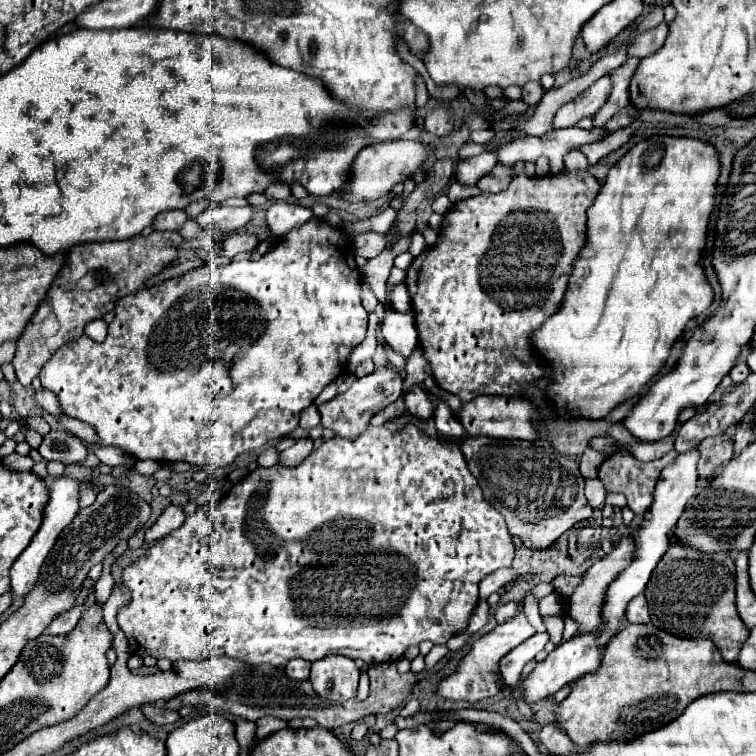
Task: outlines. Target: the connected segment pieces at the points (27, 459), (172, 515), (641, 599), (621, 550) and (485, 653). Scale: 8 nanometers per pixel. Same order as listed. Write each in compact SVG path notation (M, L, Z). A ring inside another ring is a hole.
M12 453L12 455L4 457L2 463L4 463L8 469L12 469L12 471L24 471L24 473L30 471L32 465L34 465L34 461L32 461L30 455L18 455L18 453Z
M168 505L168 507L164 509L164 513L158 517L158 521L146 531L146 539L144 539L144 541L150 545L150 543L154 543L156 539L168 535L170 531L174 531L174 529L178 529L178 527L182 525L184 517L186 517L186 515L184 515L184 511L182 511L180 507Z
M636 595L628 607L626 607L626 617L630 623L650 623L650 613L648 613L648 603L644 595Z
M628 533L628 535L620 537L620 541L612 549L612 553L602 557L598 563L594 563L584 573L584 577L582 577L584 581L574 589L574 593L570 597L570 609L568 609L568 615L572 619L576 619L578 625L580 625L578 631L590 631L592 627L598 627L602 623L602 605L604 605L604 599L606 599L606 591L608 591L610 583L634 561L634 551L636 551L636 541L634 541L632 533Z
M524 613L508 619L506 623L496 625L494 631L490 631L490 633L482 635L480 639L476 639L470 647L470 653L460 659L454 673L450 673L448 677L444 677L438 683L436 697L450 699L450 701L480 701L480 699L498 695L500 693L500 659L506 653L510 653L514 647L524 643L528 637L532 637L534 633L536 631L534 631L534 627L530 627Z

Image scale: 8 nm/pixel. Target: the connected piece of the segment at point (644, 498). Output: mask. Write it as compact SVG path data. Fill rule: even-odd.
M616 451L614 455L610 455L610 457L604 459L604 463L602 463L600 471L598 471L598 477L604 481L606 491L610 491L610 493L624 493L626 495L628 507L634 511L634 515L644 515L650 509L652 501L654 501L654 487L658 483L660 471L666 465L670 465L676 457L678 457L678 453L676 451L670 451L670 453L666 453L660 459L654 459L650 463L642 463L642 461L638 461L628 451Z

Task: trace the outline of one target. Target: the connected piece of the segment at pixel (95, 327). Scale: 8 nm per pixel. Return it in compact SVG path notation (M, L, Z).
M96 319L96 321L90 321L88 325L86 325L86 331L84 331L88 337L92 337L92 339L96 339L96 341L100 341L102 337L104 337L104 333L106 333L106 323L102 321L102 319Z

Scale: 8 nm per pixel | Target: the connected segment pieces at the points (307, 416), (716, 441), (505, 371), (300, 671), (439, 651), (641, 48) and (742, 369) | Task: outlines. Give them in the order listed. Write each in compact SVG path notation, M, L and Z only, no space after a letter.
M310 405L308 409L302 411L302 417L300 417L300 427L310 431L312 427L316 427L320 423L320 413L318 413L318 407L316 405Z
M718 435L708 437L704 443L700 443L700 477L710 479L718 467L726 465L732 457L732 437L730 435Z
M562 171L556 175L544 175L544 177L514 175L510 187L500 191L500 193L494 193L494 195L480 193L478 197L470 197L470 199L464 199L464 201L452 205L450 213L446 215L446 219L442 223L438 243L432 249L428 249L426 253L422 253L420 257L416 257L406 273L406 277L408 277L406 287L410 291L412 307L416 311L418 339L426 349L426 359L432 365L434 379L442 391L448 391L448 393L460 397L462 403L468 403L478 395L520 397L520 389L526 389L528 385L548 377L550 365L544 363L544 357L532 345L532 335L542 327L542 323L546 319L550 319L554 313L560 311L560 305L562 305L566 289L568 289L568 279L570 279L572 269L574 269L574 261L586 245L586 209L594 203L594 197L598 195L598 191L600 191L600 183L596 181L596 177L592 177L586 171Z
M290 659L288 665L286 665L286 675L290 679L296 679L296 681L302 681L310 675L310 663L304 661L304 659Z
M434 645L434 647L430 649L430 653L424 657L424 661L426 661L426 667L424 667L424 669L430 671L430 669L432 669L432 667L434 667L446 653L448 653L446 645L442 645L442 647L440 647L440 645Z
M660 23L658 27L648 29L648 31L640 33L640 35L636 35L632 45L628 47L628 57L644 59L644 57L656 53L664 45L666 35L668 35L668 25L666 23Z
M740 359L740 361L738 361L734 367L732 367L732 371L730 371L730 377L732 377L734 385L744 383L748 375L750 375L750 371L748 371L748 365L744 363L744 359Z

